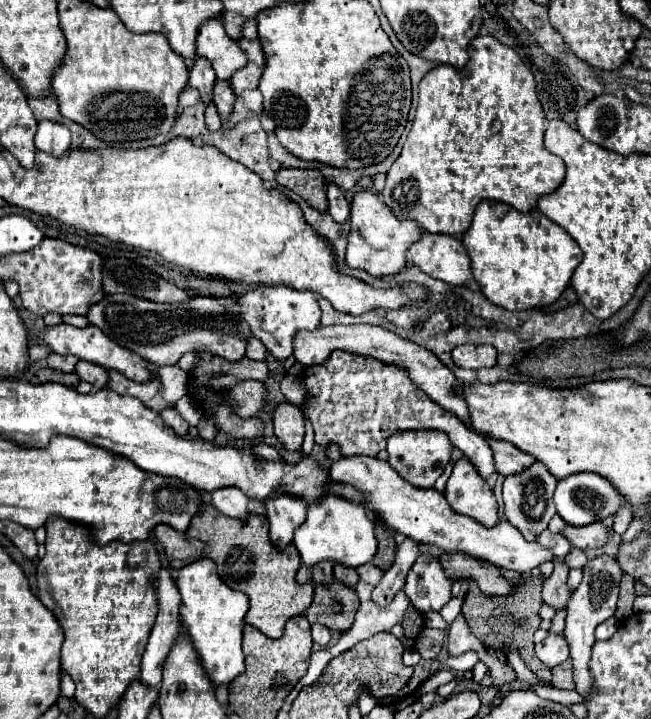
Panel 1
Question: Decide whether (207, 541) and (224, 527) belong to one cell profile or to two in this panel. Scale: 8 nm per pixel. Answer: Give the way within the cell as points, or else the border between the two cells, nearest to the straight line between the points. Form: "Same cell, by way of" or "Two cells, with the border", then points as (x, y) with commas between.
Same cell, by way of (217, 537)

